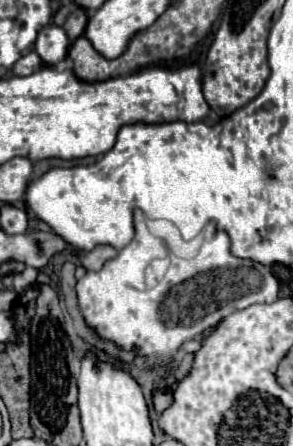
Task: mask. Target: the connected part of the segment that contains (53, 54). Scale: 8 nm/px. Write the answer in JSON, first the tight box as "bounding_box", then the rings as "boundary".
{"bounding_box":[34,24,70,66],"boundary":[[[48,24],[46,28],[42,28],[38,32],[38,40],[34,46],[38,56],[50,66],[54,66],[62,58],[66,58],[68,48],[70,48],[70,40],[68,40],[64,28],[58,28],[54,24]]]}

